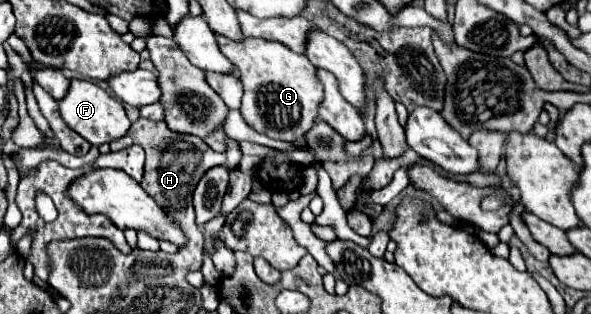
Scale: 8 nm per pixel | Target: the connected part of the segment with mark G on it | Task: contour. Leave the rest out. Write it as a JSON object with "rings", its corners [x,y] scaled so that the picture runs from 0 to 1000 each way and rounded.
{"rings":[[[364,111],[364,124],[374,169],[394,194],[404,232],[404,258],[411,271],[408,366],[418,398],[462,443],[509,443],[536,379],[536,334],[547,315],[547,277],[533,258],[533,213],[523,201],[523,188],[486,156],[472,131],[435,118],[391,131],[377,111]]]}

